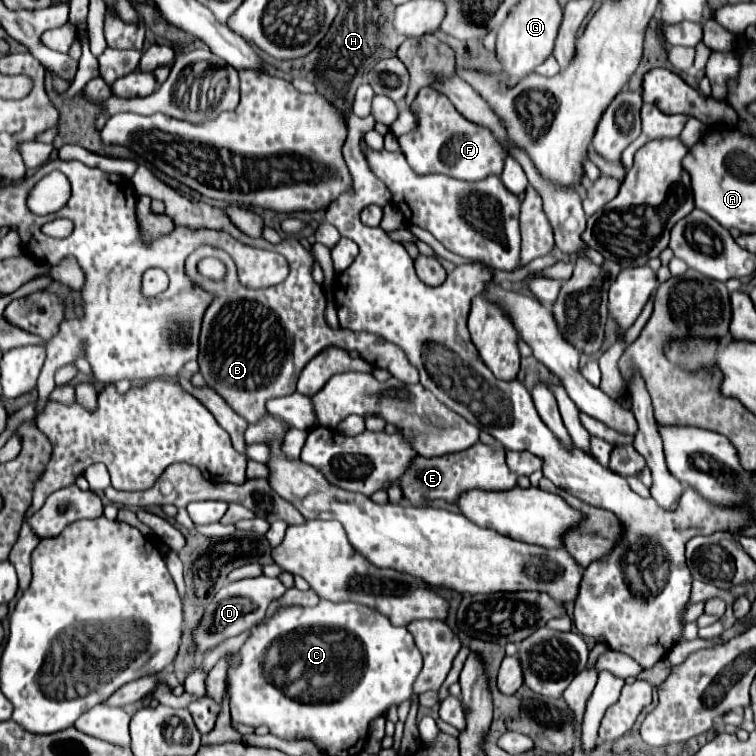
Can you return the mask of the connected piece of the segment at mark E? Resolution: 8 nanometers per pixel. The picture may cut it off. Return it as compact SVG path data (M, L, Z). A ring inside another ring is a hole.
M476 443L466 451L446 453L442 457L420 457L420 455L412 457L410 467L400 477L398 483L400 483L404 499L408 499L412 505L428 505L436 499L454 503L460 499L462 493L468 493L472 489L508 491L516 485L516 477L514 477L514 473L510 473L510 469L506 465L502 447Z

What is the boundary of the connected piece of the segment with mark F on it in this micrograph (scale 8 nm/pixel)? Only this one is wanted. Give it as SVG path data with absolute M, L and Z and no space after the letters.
M422 89L412 105L418 109L418 129L414 133L402 135L398 143L414 173L440 173L460 181L482 181L488 175L498 175L502 171L502 157L506 157L506 153L498 149L498 141L490 137L488 129L466 121L454 109L454 105L450 105L446 95L426 93L426 89Z

